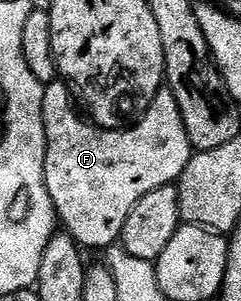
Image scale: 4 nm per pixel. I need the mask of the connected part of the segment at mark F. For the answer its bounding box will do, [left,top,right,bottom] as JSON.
[43,83,193,250]

